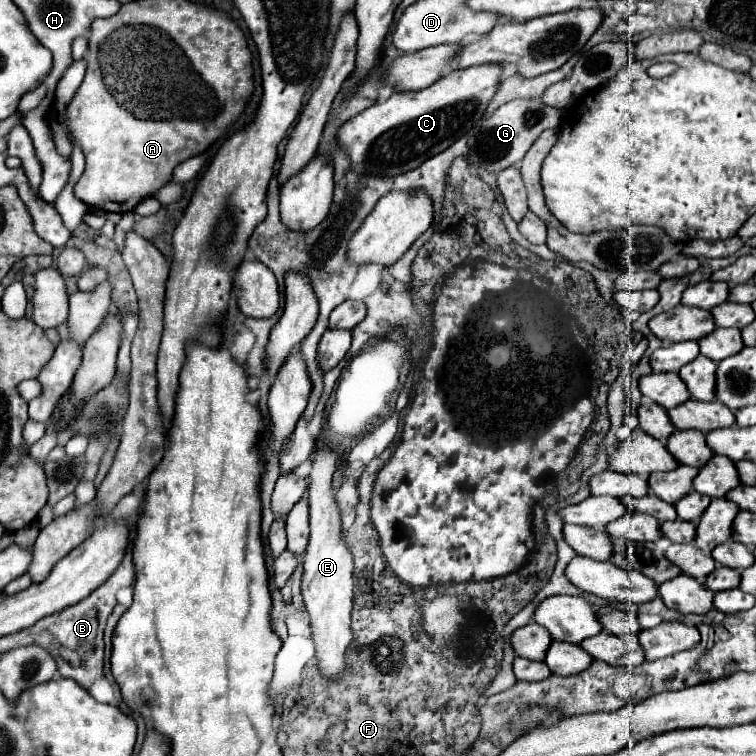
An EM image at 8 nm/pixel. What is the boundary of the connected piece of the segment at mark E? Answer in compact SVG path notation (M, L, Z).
M327 445L319 447L313 455L311 483L307 489L309 497L309 523L311 537L307 551L303 555L303 583L301 593L309 613L309 621L313 627L315 655L319 661L319 669L325 677L335 679L343 671L343 653L351 643L351 607L353 607L353 555L347 549L341 531L341 511L335 501L335 491L331 485L331 477L337 469L339 453Z

